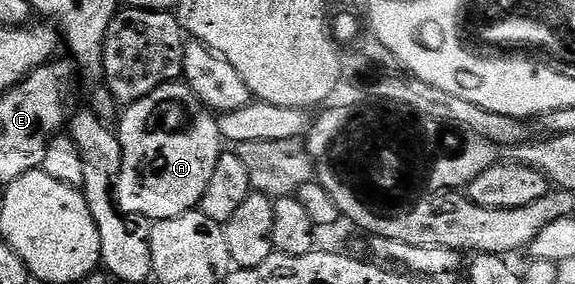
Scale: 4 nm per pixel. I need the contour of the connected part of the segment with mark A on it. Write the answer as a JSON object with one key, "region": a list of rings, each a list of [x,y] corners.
{"region":[[[179,80],[177,82],[166,82],[160,88],[156,88],[156,92],[144,96],[139,102],[129,103],[123,110],[126,111],[122,114],[122,123],[116,126],[116,133],[120,140],[120,148],[122,149],[122,171],[116,179],[116,201],[119,210],[124,214],[139,214],[150,219],[151,223],[155,223],[163,222],[169,218],[175,218],[195,209],[202,201],[204,188],[208,188],[208,180],[212,180],[212,168],[216,168],[216,160],[224,152],[224,143],[220,136],[218,120],[212,113],[210,107],[204,105],[199,100],[196,92],[192,92],[192,88],[186,85],[185,81]]]}

